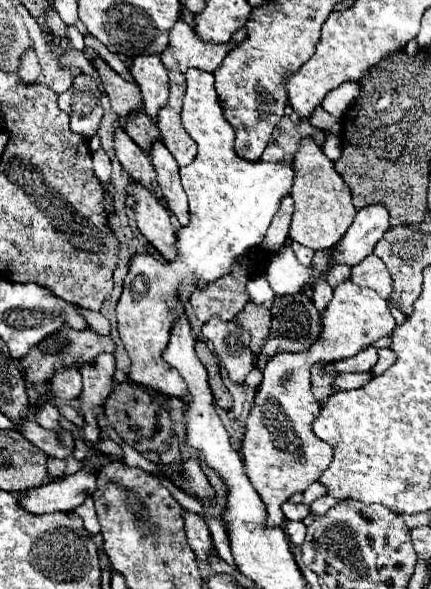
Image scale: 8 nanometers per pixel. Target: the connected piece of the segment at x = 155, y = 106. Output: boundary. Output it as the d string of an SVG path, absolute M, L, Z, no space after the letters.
M158 54L138 56L132 64L132 78L142 90L142 102L146 114L156 120L158 110L166 104L168 98L168 70L164 68Z

